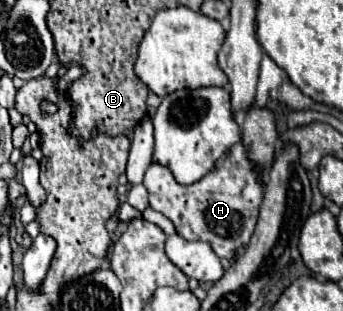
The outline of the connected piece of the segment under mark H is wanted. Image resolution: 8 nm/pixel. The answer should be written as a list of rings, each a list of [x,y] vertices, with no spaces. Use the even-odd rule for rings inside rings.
[[[235,143],[227,155],[215,165],[213,171],[209,171],[201,181],[193,183],[193,185],[181,185],[177,181],[173,181],[173,173],[159,163],[153,163],[143,177],[143,185],[149,191],[149,205],[155,211],[161,211],[163,215],[167,215],[173,223],[177,233],[183,239],[191,239],[191,241],[211,241],[215,253],[223,259],[235,259],[235,255],[247,247],[255,223],[257,223],[257,213],[259,213],[259,205],[263,199],[263,185],[265,185],[265,171],[257,171],[255,165],[249,161],[247,151],[243,147],[243,143]]]

